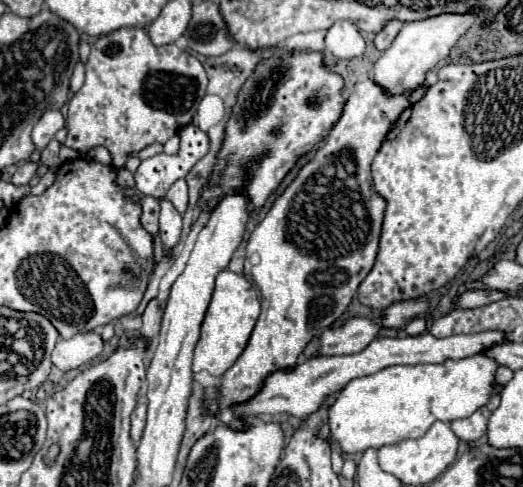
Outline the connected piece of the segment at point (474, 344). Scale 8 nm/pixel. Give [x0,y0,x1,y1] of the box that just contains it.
[234,332,506,420]

